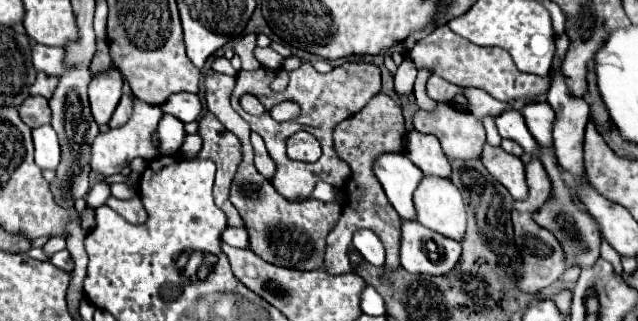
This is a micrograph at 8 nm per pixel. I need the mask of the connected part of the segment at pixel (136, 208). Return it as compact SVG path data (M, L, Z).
M111 196L107 200L107 206L113 208L117 214L121 214L131 224L143 224L147 220L147 212L145 212L143 202L141 202L139 196L129 198L129 200L119 200L119 198Z

